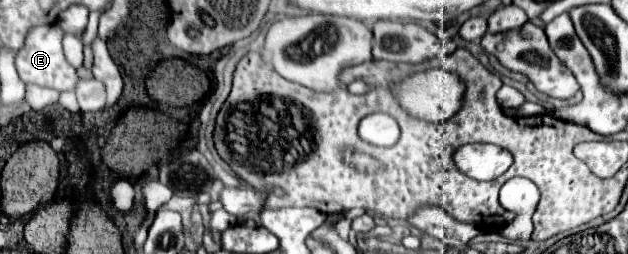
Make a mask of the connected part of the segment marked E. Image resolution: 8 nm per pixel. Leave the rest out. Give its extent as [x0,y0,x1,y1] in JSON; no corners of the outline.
[17,24,77,90]

